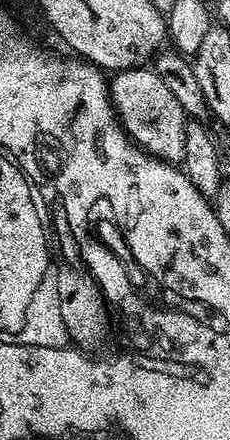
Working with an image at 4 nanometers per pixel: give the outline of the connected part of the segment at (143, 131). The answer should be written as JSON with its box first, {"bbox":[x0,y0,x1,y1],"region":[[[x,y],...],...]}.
{"bbox":[109,66,188,164],"region":[[[148,66],[121,70],[113,78],[115,79],[111,79],[109,94],[125,133],[152,157],[160,158],[169,164],[181,163],[185,156],[185,124],[188,116],[175,99],[174,92],[163,83],[155,69]]]}

